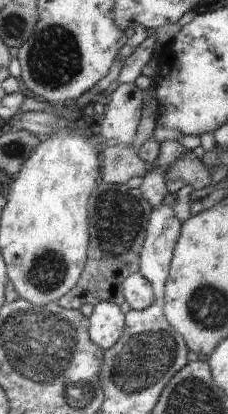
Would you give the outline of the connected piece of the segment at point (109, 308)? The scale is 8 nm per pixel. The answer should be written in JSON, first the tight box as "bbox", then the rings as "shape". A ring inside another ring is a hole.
{"bbox":[90,303,126,350],"shape":[[[99,303],[90,318],[91,337],[105,350],[117,344],[126,329],[123,313],[115,303]]]}

